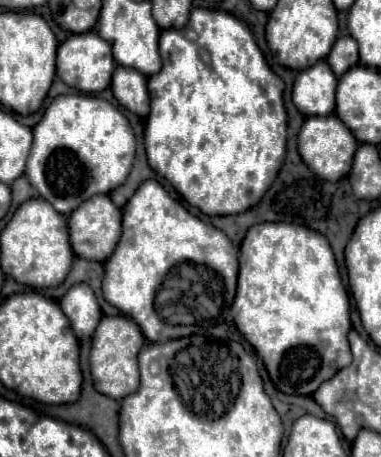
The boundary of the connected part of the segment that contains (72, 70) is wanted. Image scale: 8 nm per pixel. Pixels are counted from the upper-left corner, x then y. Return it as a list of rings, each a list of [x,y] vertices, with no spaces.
[[[95,30],[83,34],[71,34],[57,50],[57,76],[71,88],[81,92],[101,92],[109,88],[115,70],[115,60],[111,54],[111,44],[103,40]]]

